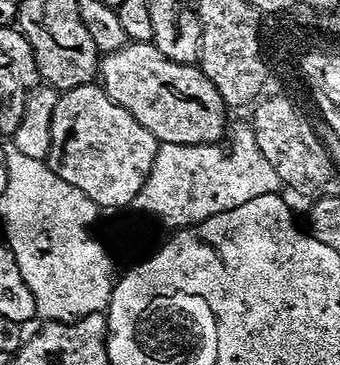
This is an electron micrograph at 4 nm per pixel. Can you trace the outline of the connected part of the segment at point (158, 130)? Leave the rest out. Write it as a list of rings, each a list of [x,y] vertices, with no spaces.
[[[133,41],[113,53],[105,53],[100,58],[98,70],[99,84],[110,95],[118,107],[126,107],[150,135],[156,137],[159,144],[182,143],[183,145],[214,145],[225,136],[229,128],[229,106],[225,105],[222,95],[218,95],[218,87],[210,83],[210,79],[196,65],[174,63],[174,59],[166,59],[158,47],[147,41]]]

